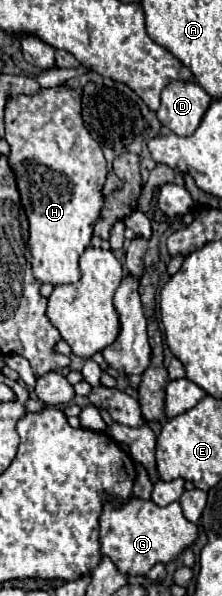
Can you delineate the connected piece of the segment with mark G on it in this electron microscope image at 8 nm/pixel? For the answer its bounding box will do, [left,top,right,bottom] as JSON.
[99,497,199,577]

